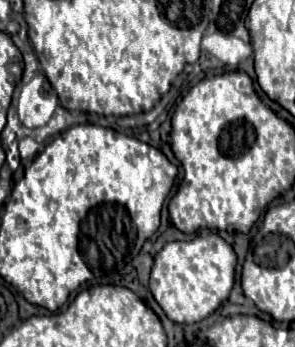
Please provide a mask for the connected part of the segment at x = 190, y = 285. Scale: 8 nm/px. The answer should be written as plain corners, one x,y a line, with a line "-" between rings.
217,234
197,236
189,242
167,242
155,256
149,290
169,320
193,324
213,314
229,298
235,280
237,256

